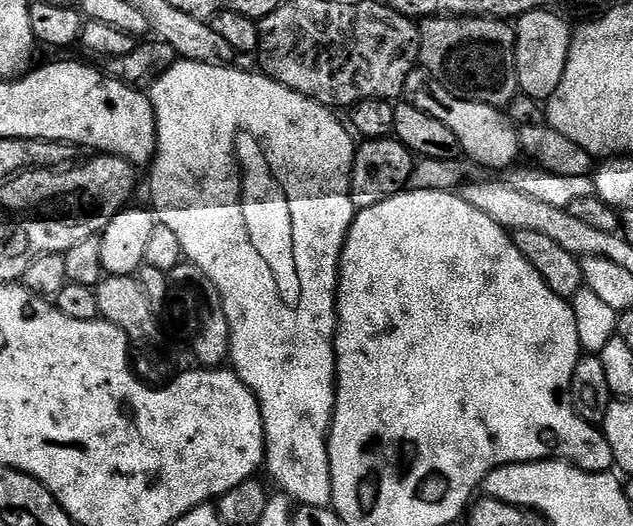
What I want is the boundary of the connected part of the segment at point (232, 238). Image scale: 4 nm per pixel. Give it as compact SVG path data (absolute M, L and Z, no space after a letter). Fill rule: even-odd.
M176 61L171 65L165 73L156 80L153 87L149 88L148 94L150 103L154 106L154 116L156 117L156 153L154 154L154 162L149 164L148 172L150 171L150 199L152 210L156 216L157 222L168 225L168 229L172 229L172 233L176 233L176 237L180 240L180 249L183 256L189 262L195 263L203 273L205 282L211 283L213 290L216 292L219 299L222 300L222 311L228 317L228 329L230 330L230 358L234 374L238 375L244 381L244 385L248 385L248 389L258 399L260 405L260 413L264 421L264 433L266 434L266 458L264 460L265 470L270 470L270 475L279 483L281 490L285 492L291 500L297 501L299 504L308 507L330 507L332 503L332 485L330 484L330 445L328 436L330 433L330 421L334 418L334 393L336 390L336 376L334 374L334 366L336 365L336 357L334 356L334 335L338 331L338 266L340 265L340 257L342 250L346 244L346 235L350 232L351 225L354 224L354 216L356 208L352 197L350 196L350 174L352 173L352 161L354 160L354 152L356 150L356 139L352 134L349 126L345 122L342 123L337 119L335 112L331 108L320 105L316 101L312 101L308 97L304 97L300 93L296 93L292 89L288 89L284 85L280 85L274 79L268 76L250 71L241 71L238 67L226 67L230 65L219 65L216 63L191 63L189 61Z

